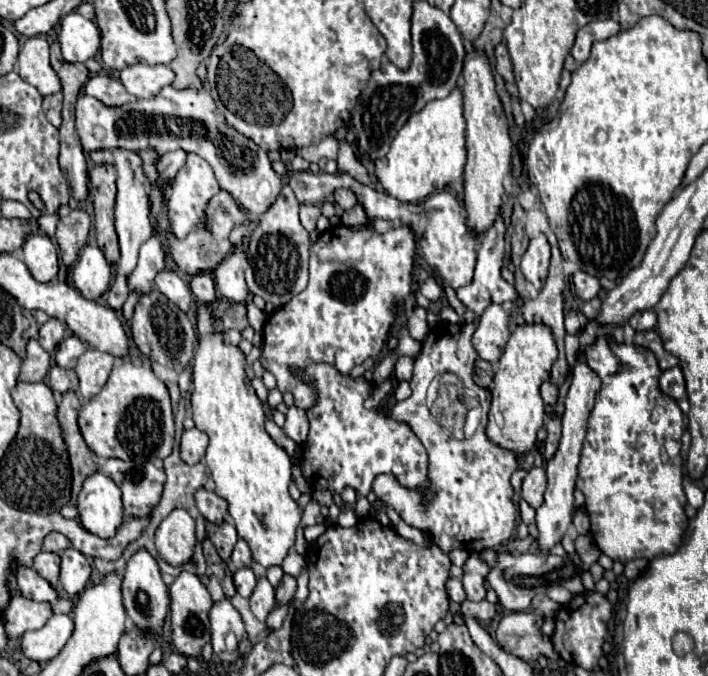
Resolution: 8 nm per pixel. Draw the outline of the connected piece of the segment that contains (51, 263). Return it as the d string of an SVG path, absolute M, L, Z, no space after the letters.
M32 233L26 237L22 245L22 259L28 271L32 271L32 277L40 279L40 283L52 281L60 271L58 247L44 233Z

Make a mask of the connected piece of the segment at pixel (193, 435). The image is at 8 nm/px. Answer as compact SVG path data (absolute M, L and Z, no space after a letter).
M186 429L182 433L182 441L180 441L180 457L184 459L184 463L188 465L196 465L198 461L202 461L204 451L208 447L208 435L194 429Z

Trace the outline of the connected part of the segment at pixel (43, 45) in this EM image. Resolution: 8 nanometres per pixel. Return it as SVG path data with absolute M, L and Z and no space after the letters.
M30 37L20 49L18 75L34 85L40 95L54 95L60 91L60 77L50 65L48 41L44 37Z

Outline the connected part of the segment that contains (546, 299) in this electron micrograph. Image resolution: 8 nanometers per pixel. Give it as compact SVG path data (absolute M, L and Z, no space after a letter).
M552 231L546 233L550 245L552 245L552 263L550 263L550 273L540 289L538 297L532 301L526 301L522 307L522 317L528 325L532 323L544 323L546 327L552 329L556 337L556 347L558 347L558 359L552 367L550 379L564 379L566 377L566 357L564 357L564 271L562 271L562 255L556 243L556 237Z

